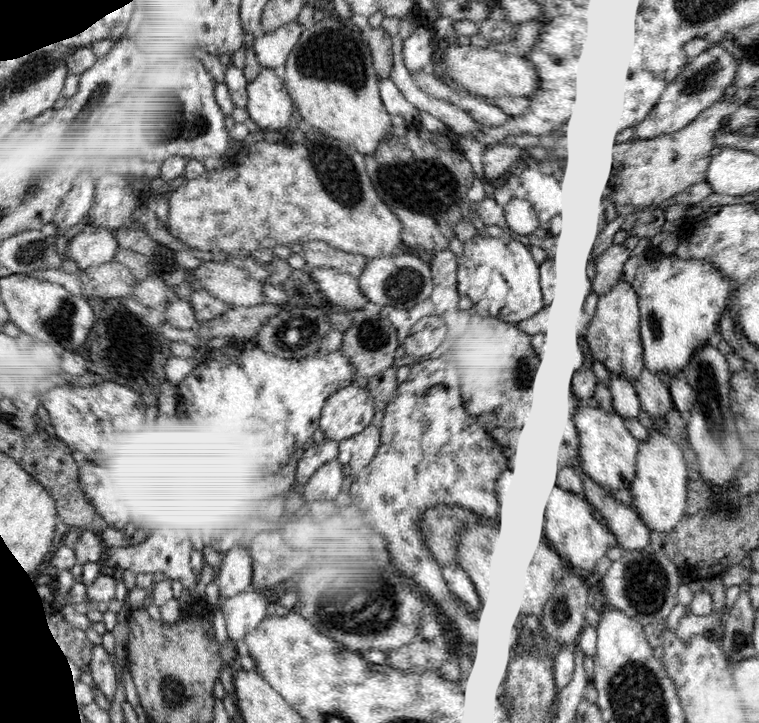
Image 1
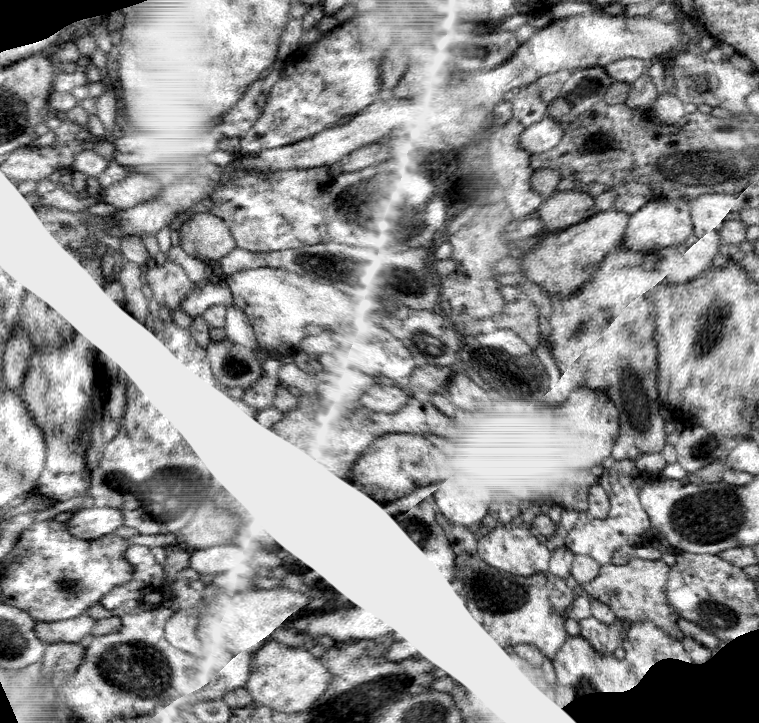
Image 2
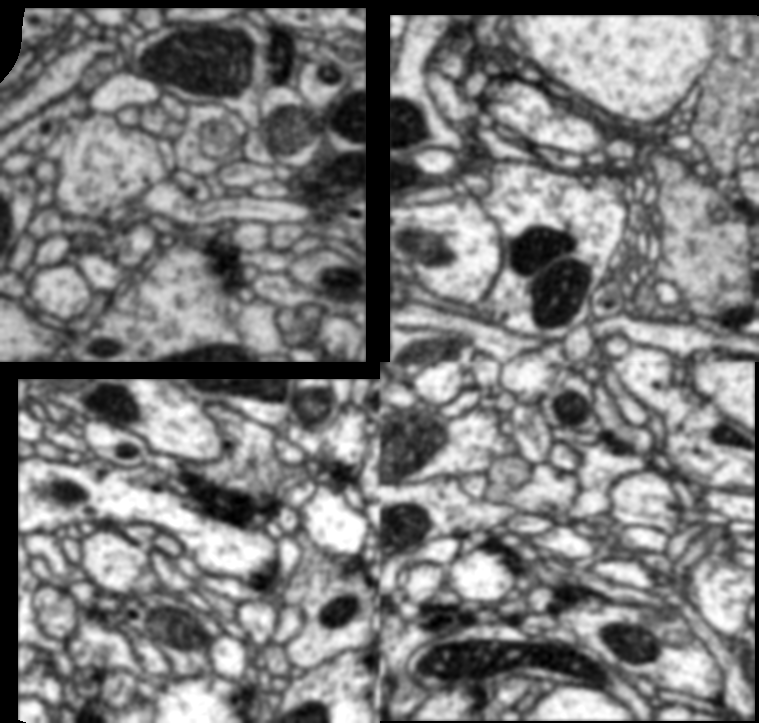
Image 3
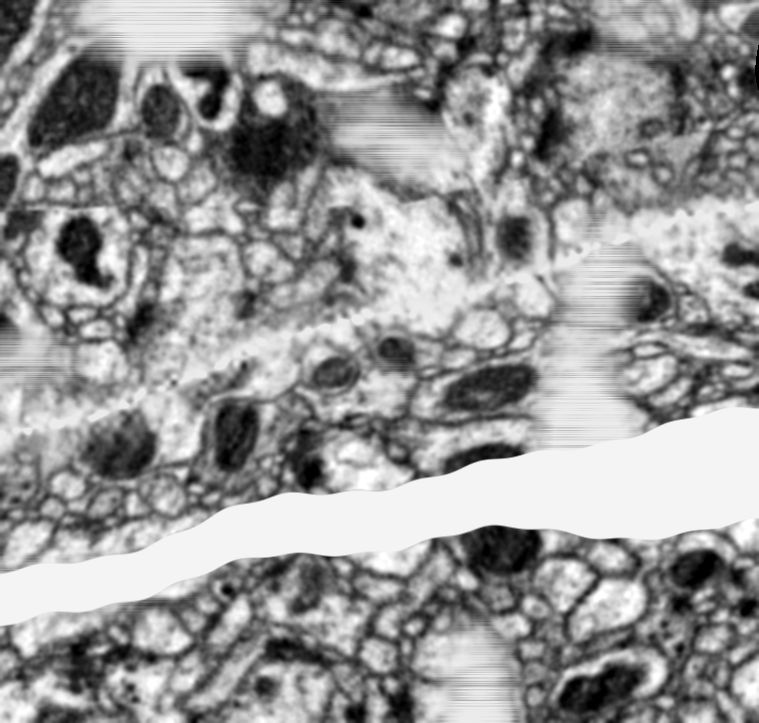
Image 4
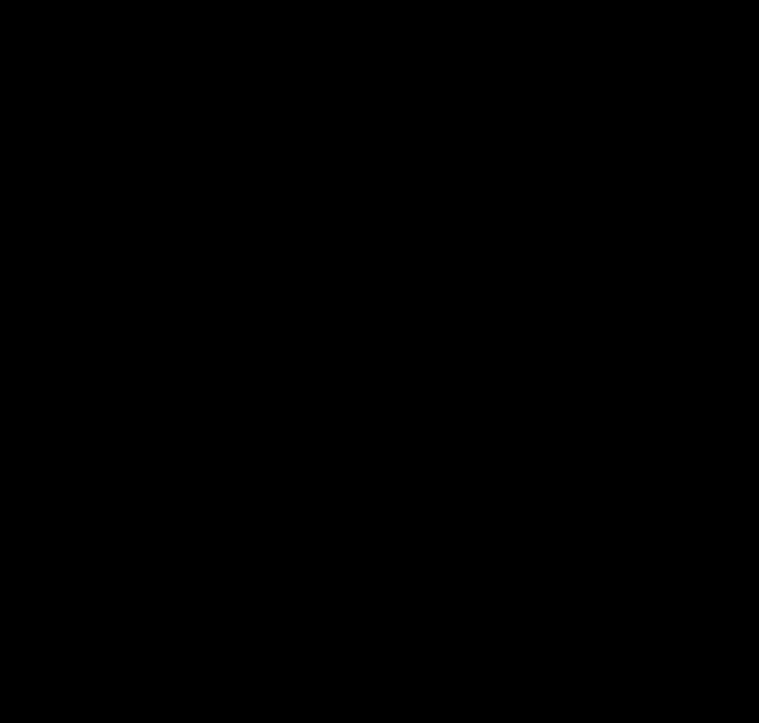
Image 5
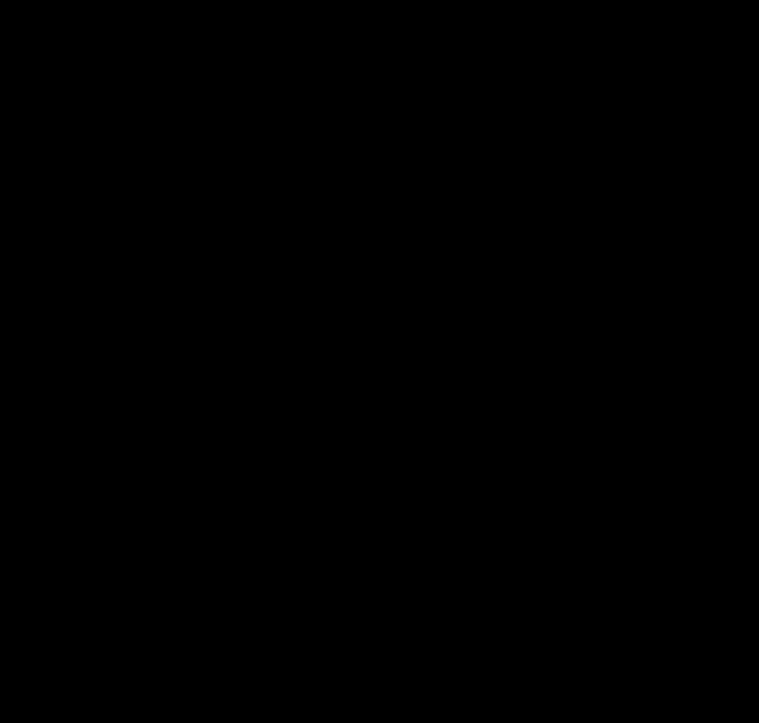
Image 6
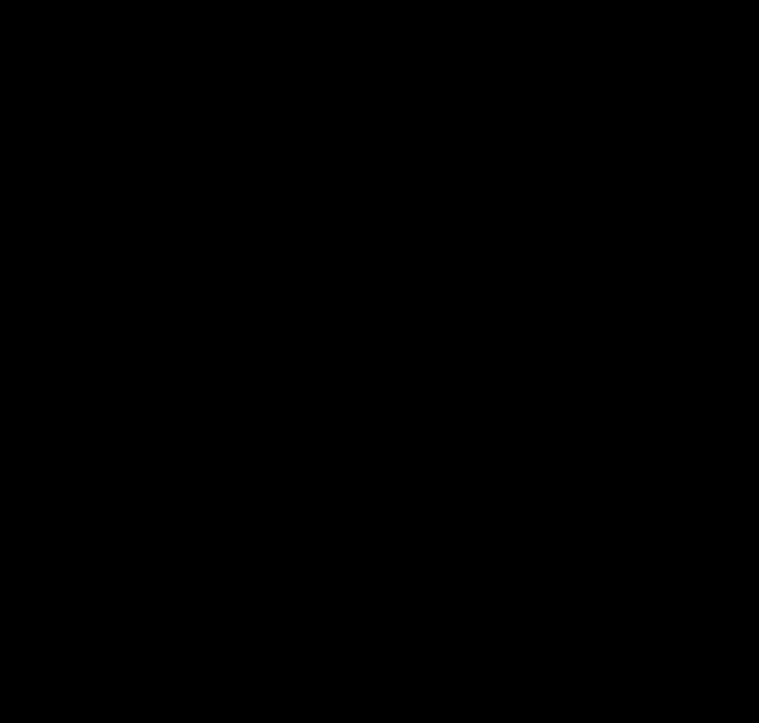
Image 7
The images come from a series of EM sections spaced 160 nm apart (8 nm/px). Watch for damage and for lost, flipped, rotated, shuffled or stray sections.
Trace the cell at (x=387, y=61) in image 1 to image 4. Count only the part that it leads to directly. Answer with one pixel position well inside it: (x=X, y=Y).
(x=105, y=503)

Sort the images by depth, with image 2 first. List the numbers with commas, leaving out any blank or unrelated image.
2, 3, 4, 1

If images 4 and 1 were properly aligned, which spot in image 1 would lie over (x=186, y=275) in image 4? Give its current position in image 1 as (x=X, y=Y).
(x=216, y=198)

